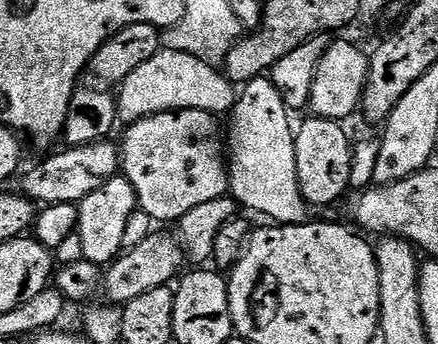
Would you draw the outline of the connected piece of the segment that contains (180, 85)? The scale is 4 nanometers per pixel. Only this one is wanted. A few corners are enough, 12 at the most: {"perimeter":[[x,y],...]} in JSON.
{"perimeter":[[163,50],[116,99],[129,126],[185,108],[229,113],[236,88],[215,65]]}

